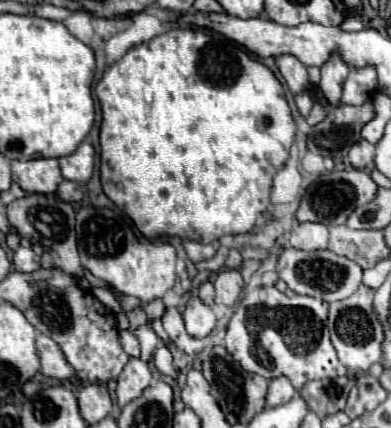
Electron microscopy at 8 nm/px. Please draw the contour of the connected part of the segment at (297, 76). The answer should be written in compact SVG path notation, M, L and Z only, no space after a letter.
M279 55L275 61L293 95L313 89L313 85L309 83L309 77L307 77L307 67L299 59L293 59L293 55Z

